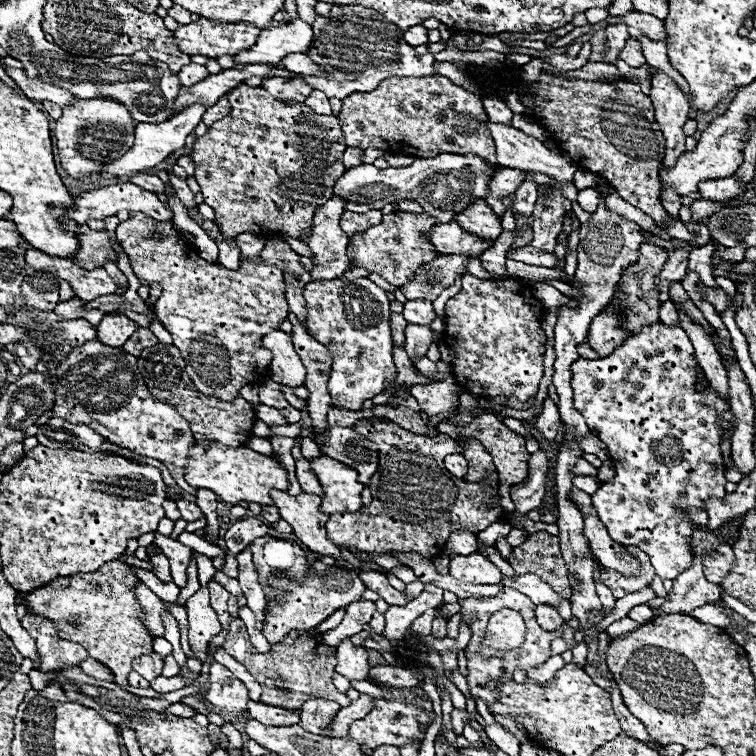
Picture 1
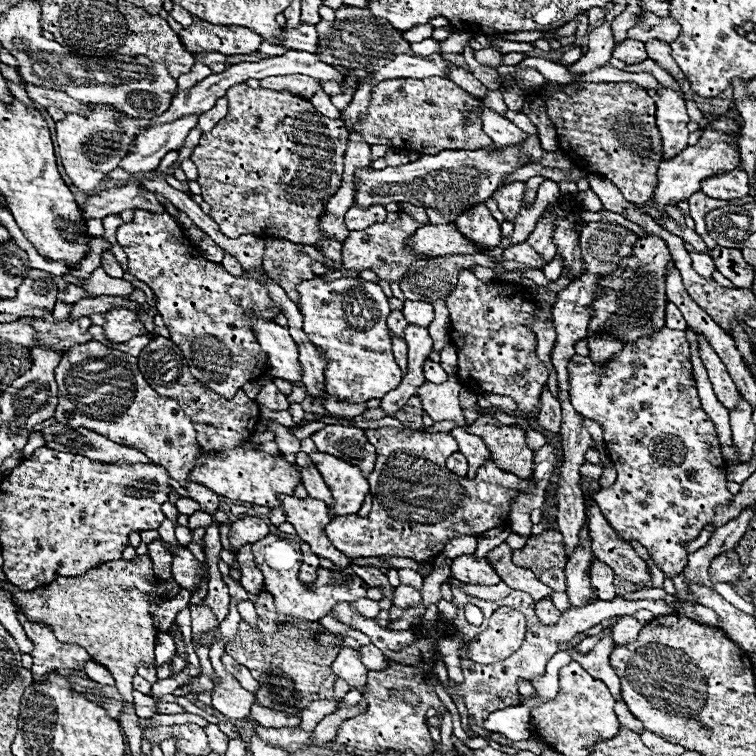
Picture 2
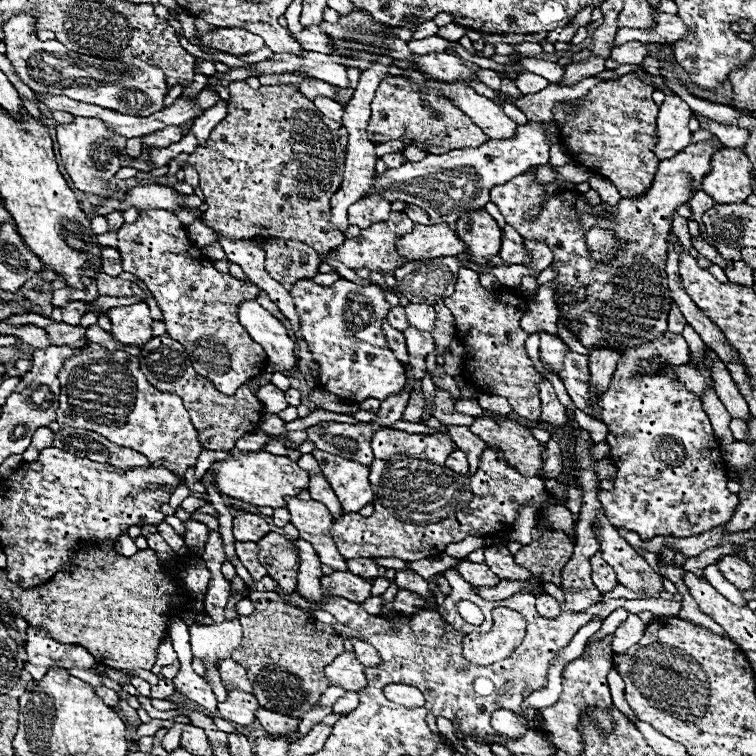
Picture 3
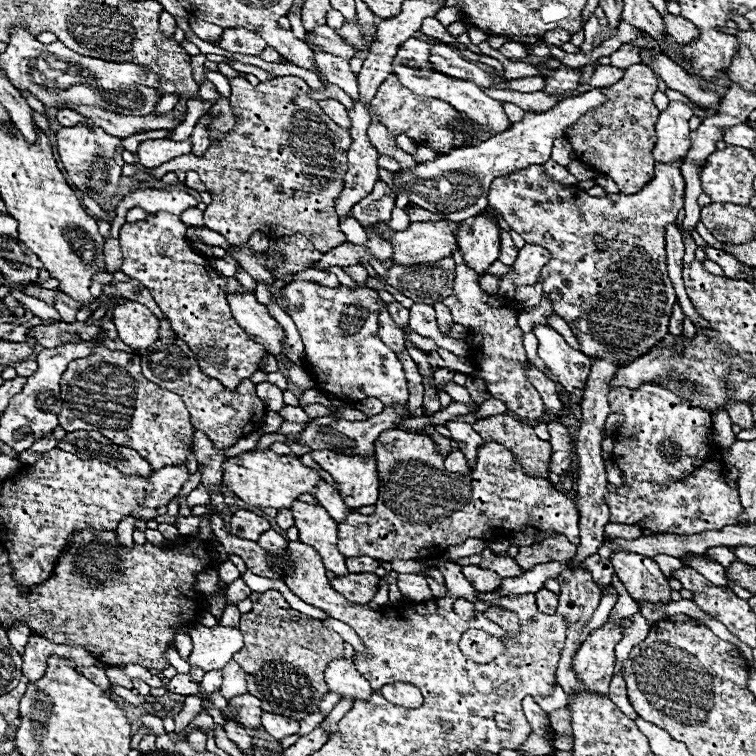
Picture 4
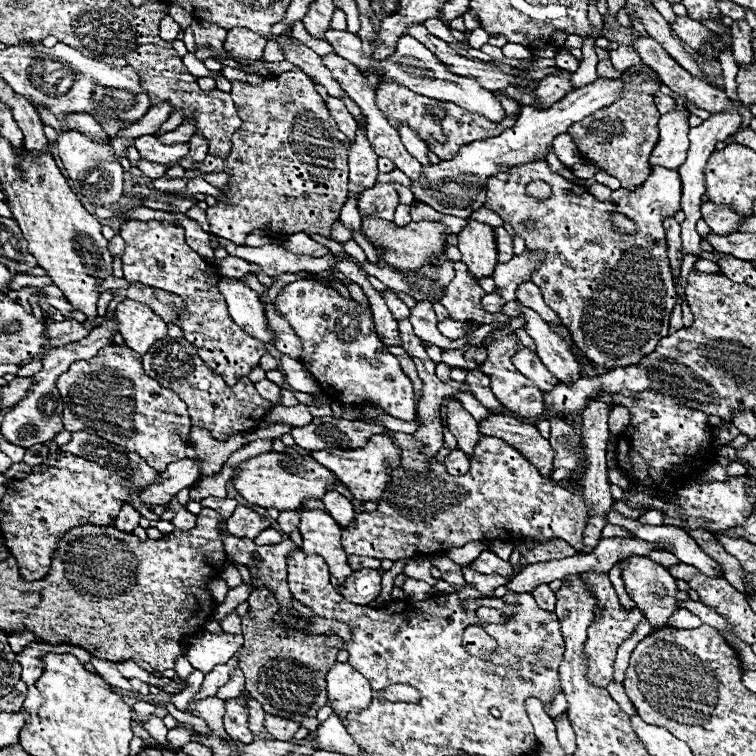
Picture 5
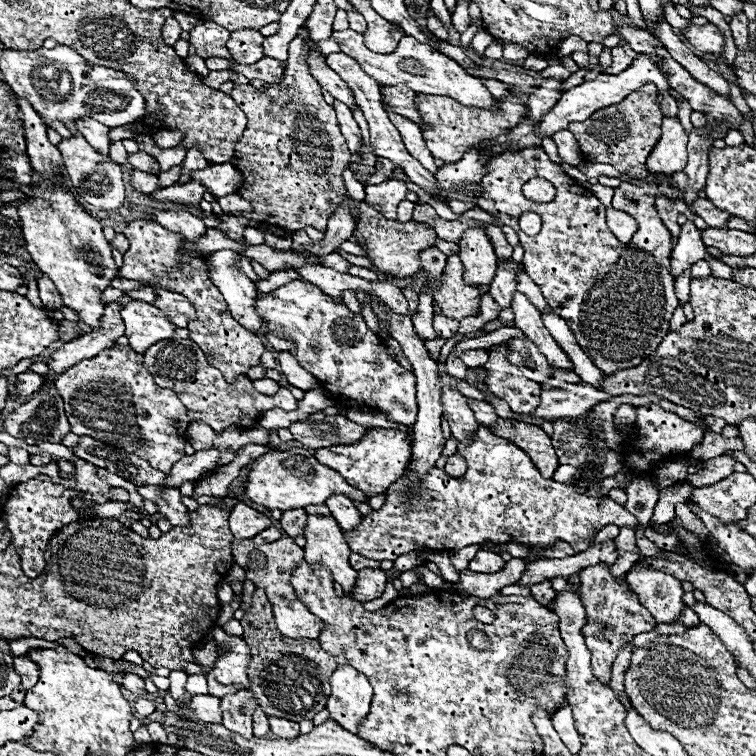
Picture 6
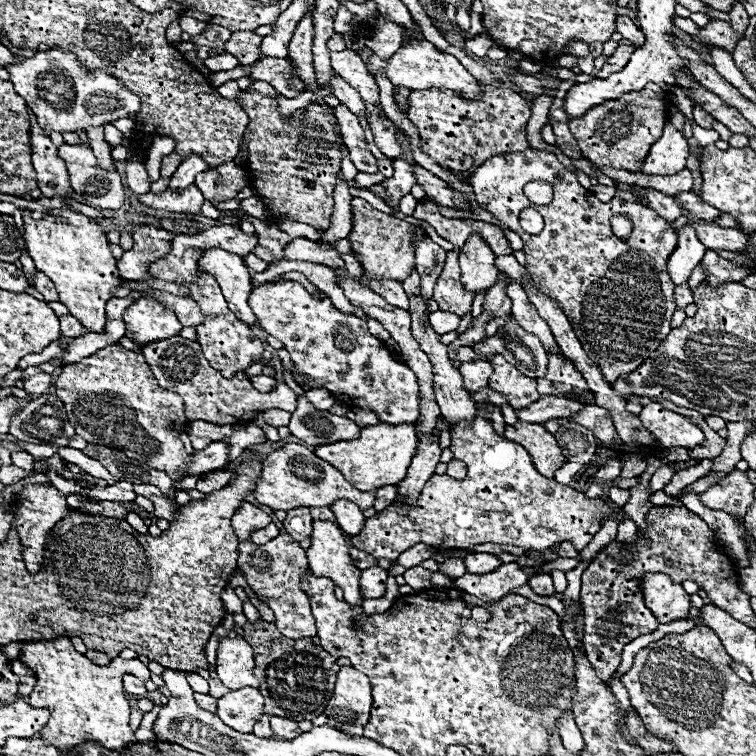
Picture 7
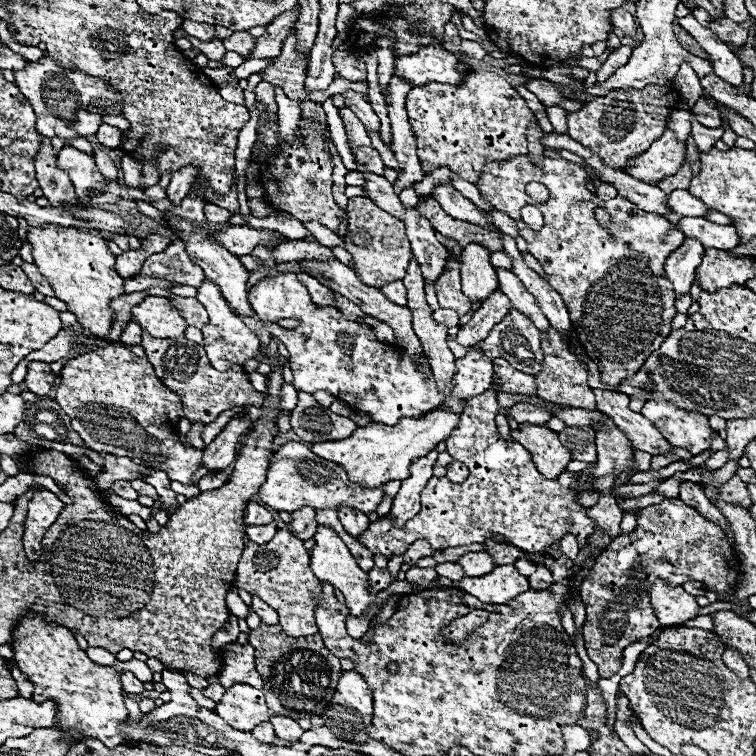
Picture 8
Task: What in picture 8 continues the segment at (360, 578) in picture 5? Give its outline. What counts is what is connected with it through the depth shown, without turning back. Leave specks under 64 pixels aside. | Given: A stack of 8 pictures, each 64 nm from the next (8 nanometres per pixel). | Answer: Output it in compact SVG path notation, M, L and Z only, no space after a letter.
M372 568L372 570L368 570L368 586L370 586L370 590L372 592L382 592L382 590L386 590L388 586L390 586L390 572L388 572L388 568Z

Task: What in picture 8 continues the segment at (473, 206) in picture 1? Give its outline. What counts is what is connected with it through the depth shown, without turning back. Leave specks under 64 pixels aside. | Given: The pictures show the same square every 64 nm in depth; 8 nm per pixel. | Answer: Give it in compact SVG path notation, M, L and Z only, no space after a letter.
M470 242L460 256L462 292L472 300L484 300L498 288L496 268L490 264L490 250Z

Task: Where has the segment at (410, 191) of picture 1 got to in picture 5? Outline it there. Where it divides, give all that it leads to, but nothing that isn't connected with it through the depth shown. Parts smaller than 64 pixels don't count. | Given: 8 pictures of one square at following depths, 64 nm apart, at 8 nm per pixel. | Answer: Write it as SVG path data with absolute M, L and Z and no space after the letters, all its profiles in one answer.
M622 78L618 80L596 80L588 86L574 88L562 100L552 104L548 110L534 110L532 106L522 106L522 112L512 128L506 128L500 136L488 138L482 142L466 144L454 154L450 160L440 160L438 164L422 166L422 176L412 180L412 194L416 202L422 202L442 214L450 214L456 218L470 218L472 212L484 206L482 190L486 190L486 180L502 170L510 170L512 166L528 164L534 160L542 160L548 156L552 140L558 134L564 134L574 122L594 114L600 108L610 106L614 100L620 98L622 92Z

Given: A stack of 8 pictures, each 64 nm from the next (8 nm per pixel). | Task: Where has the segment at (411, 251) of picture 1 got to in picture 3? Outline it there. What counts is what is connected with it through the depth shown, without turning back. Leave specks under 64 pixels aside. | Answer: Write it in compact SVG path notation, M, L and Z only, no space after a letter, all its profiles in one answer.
M390 212L390 218L386 222L378 222L372 224L370 228L360 230L360 234L356 238L346 238L346 242L342 246L338 246L334 252L330 252L330 258L340 260L342 264L346 264L352 270L358 268L370 268L372 272L386 272L390 276L394 276L394 270L406 264L406 258L398 254L396 250L396 242L400 236L408 234L410 230L414 230L414 222L404 214L404 212Z

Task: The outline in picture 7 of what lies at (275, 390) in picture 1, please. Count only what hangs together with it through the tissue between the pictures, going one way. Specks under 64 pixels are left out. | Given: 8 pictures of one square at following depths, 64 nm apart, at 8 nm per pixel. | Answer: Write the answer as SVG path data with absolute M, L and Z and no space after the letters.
M260 374L260 376L252 376L250 380L252 380L254 388L260 390L260 392L272 392L272 390L276 388L276 380L270 378L270 376L264 376L264 374Z

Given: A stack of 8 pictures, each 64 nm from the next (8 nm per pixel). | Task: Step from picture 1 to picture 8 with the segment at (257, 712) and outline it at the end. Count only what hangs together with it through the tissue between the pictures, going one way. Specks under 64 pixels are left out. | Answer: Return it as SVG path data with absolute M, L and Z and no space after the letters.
M272 716L270 722L274 724L274 732L278 738L288 740L288 742L298 742L298 738L302 736L302 728L298 726L296 720L286 718L286 716Z

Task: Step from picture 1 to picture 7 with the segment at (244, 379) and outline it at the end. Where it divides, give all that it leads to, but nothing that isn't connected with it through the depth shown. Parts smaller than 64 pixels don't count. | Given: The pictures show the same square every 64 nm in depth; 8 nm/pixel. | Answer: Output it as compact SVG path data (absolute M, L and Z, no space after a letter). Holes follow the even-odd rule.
M136 224L132 232L134 248L124 252L122 260L118 262L120 278L122 280L148 280L148 266L160 258L166 258L166 254L172 248L174 234L152 224ZM198 270L196 282L182 284L182 286L190 290L190 298L196 300L202 314L206 316L206 320L200 326L196 326L196 336L198 336L196 340L202 346L204 356L212 364L212 368L216 368L224 378L232 378L234 374L244 372L250 364L260 362L264 344L254 336L254 332L244 322L238 322L238 318L234 318L234 314L226 306L226 300L218 284L214 282L214 278L210 278L210 274L206 274L204 270Z

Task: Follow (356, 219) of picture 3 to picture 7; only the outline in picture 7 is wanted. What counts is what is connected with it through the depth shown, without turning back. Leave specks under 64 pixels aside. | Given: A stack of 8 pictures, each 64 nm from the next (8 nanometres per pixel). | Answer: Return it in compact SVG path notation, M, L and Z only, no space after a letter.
M398 130L398 142L402 144L406 158L394 160L394 176L392 178L388 178L388 180L384 180L384 182L368 188L374 196L378 196L380 200L384 200L390 206L390 214L398 212L400 198L404 198L410 192L410 188L416 184L416 178L412 174L412 166L416 162L412 158L412 150L410 150L408 138L400 130Z

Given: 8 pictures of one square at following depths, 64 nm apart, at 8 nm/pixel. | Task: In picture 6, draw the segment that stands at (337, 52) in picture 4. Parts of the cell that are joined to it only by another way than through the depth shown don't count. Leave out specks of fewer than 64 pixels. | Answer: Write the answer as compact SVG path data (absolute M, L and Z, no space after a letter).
M350 28L348 30L340 30L340 32L332 32L330 38L340 44L340 52L342 54L354 58L362 66L362 70L366 74L370 74L374 80L378 80L378 84L406 84L416 94L450 96L454 100L458 100L462 106L484 108L484 110L492 110L492 112L498 110L496 102L492 100L492 94L488 92L486 86L480 84L478 78L466 74L460 64L456 64L454 60L450 60L442 52L432 50L428 44L420 44L412 36L402 36L400 42L398 42L398 48L392 54L376 54L376 52L368 50L364 46L362 34L354 32Z

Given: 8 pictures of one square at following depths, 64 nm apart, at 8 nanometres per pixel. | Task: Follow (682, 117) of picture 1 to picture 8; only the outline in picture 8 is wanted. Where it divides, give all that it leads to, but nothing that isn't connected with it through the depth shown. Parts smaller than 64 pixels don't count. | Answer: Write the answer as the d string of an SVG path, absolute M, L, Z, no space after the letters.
M666 128L662 138L656 140L644 154L628 160L626 172L646 184L654 184L666 176L674 176L684 162L684 142Z

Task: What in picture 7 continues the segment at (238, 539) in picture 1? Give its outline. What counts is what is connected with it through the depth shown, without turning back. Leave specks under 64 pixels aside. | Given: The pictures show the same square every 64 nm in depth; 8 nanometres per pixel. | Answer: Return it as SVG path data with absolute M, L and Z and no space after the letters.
M242 502L240 508L236 510L236 514L232 516L232 528L240 540L250 538L250 534L254 530L266 528L270 522L272 522L270 516L266 512L262 512L260 508L252 506L250 502Z

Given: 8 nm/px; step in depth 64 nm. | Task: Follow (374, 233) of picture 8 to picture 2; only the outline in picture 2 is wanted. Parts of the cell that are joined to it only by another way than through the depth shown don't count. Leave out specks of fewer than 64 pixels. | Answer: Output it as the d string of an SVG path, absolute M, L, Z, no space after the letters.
M454 224L446 226L422 226L416 230L414 238L410 238L412 248L426 256L440 256L440 254L476 254L482 252L474 242L468 242Z

